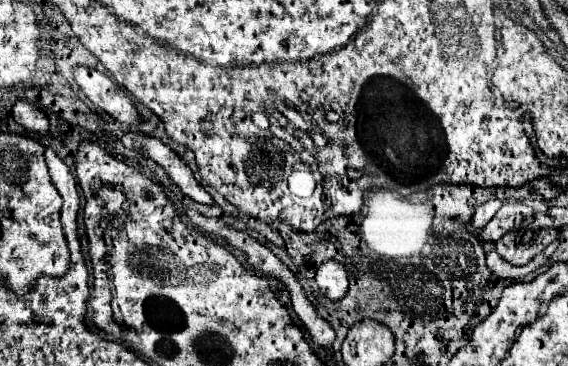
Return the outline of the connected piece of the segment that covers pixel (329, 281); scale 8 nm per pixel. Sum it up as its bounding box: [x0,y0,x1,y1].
[316,260,348,300]

